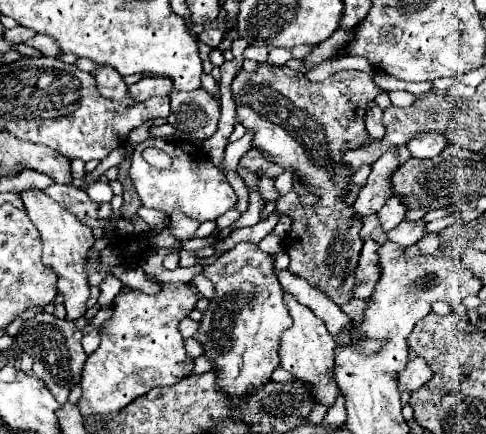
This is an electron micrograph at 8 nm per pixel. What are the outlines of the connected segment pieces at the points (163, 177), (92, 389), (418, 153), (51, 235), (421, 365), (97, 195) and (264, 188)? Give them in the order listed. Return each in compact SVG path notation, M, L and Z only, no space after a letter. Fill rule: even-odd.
M163 138L145 140L135 146L129 176L131 176L133 186L137 188L137 194L141 196L143 206L157 208L167 214L173 214L175 208L181 208L183 214L187 214L189 218L195 218L199 222L217 220L221 214L225 214L229 208L235 206L237 196L235 196L233 188L229 186L225 174L219 168L215 168L211 162L203 162L203 160L209 160L207 152L203 148L193 148L193 146L197 146L197 144L185 142L185 140L169 142ZM147 146L155 146L155 148L161 148L163 152L167 152L173 158L173 166L169 170L157 170L157 168L149 166L141 156L141 152Z
M161 284L163 292L157 296L147 296L143 292L119 294L113 302L113 316L103 324L101 330L101 346L87 358L81 378L83 398L79 402L83 418L87 416L107 416L111 412L119 412L123 406L133 402L135 398L147 394L157 386L173 386L185 376L193 372L193 360L187 358L183 336L179 334L179 320L187 318L197 302L197 288L189 284Z
M427 132L427 134L413 136L407 142L407 150L415 158L435 158L435 156L441 154L445 144L447 144L447 138L443 134L439 134L439 132Z
M25 190L23 192L23 202L29 210L27 214L29 214L31 222L35 224L35 228L41 234L43 262L59 276L57 288L63 296L63 304L65 304L65 310L67 310L65 320L77 320L85 314L85 310L87 310L85 302L89 298L89 284L87 284L85 264L87 264L87 258L89 258L89 250L95 244L91 228L83 228L83 224L79 224L75 220L75 216L71 216L71 212L63 210L49 196L41 196L41 190Z
M413 356L409 362L407 362L407 368L397 374L397 384L399 384L399 392L413 392L417 390L419 386L423 386L425 382L429 382L431 378L431 368L429 364L419 358L419 356Z
M97 180L95 184L91 184L87 188L87 194L93 202L111 202L113 200L113 192L111 192L111 186L107 182L101 182Z
M261 176L257 188L259 188L259 194L261 194L261 198L263 198L265 202L273 202L273 200L279 198L279 192L277 192L277 188L275 188L275 180L273 180L273 178Z

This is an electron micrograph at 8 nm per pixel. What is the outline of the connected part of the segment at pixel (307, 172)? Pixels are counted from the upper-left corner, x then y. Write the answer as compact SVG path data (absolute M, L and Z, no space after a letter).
M261 64L257 72L241 70L233 80L237 120L243 122L247 130L255 132L253 148L261 150L267 156L267 160L283 166L285 170L293 170L293 178L299 184L303 184L307 192L319 196L319 200L313 206L303 206L295 190L287 192L277 200L275 210L281 214L287 214L293 220L289 234L283 238L283 246L291 256L289 272L303 276L309 284L327 292L327 296L331 296L331 300L335 300L335 304L339 306L347 304L353 298L355 268L363 248L363 240L359 236L363 222L355 216L353 204L345 202L347 196L351 194L349 184L353 178L353 172L351 172L353 168L343 162L343 150L361 148L363 144L369 142L369 134L365 130L365 112L367 112L367 104L375 100L377 94L381 92L383 90L373 82L371 74L357 72L357 70L343 70L329 76L323 82L309 82L301 72L291 70L287 66Z

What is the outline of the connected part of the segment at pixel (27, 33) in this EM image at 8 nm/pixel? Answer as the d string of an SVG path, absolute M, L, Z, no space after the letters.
M17 26L17 28L5 32L5 40L7 40L7 42L15 42L15 44L19 44L19 42L23 42L23 40L29 40L29 38L33 38L33 36L35 36L35 32L31 32L31 30L23 28L23 26Z

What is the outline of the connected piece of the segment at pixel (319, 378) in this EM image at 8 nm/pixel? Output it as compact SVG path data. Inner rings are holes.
M285 292L285 300L289 306L291 318L293 318L293 326L287 332L283 332L283 336L281 336L281 350L279 350L281 366L295 380L301 380L307 384L315 402L333 406L335 398L339 396L339 386L335 384L335 376L333 376L335 340L331 340L331 334L327 332L327 328L323 328L321 320L309 308L303 308L293 296L287 296L287 292Z

